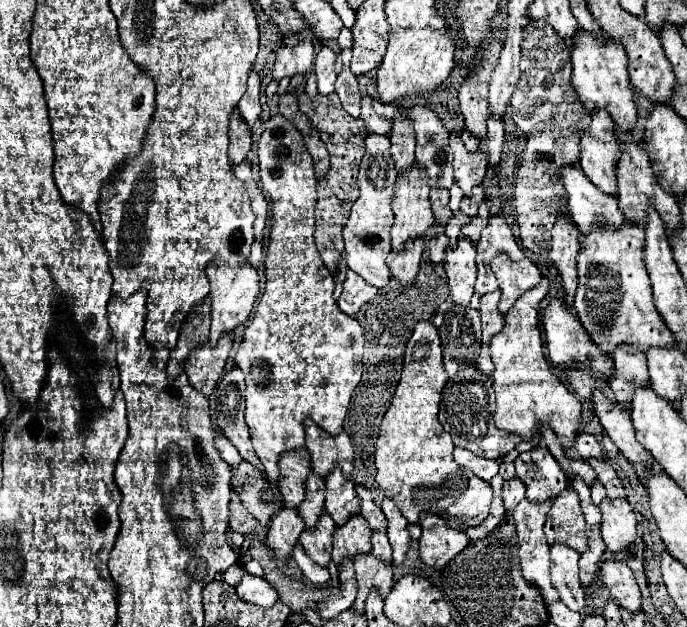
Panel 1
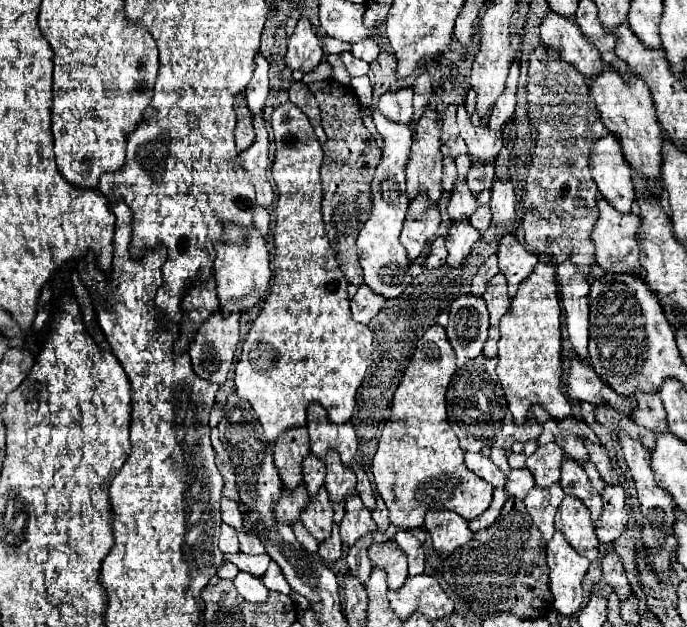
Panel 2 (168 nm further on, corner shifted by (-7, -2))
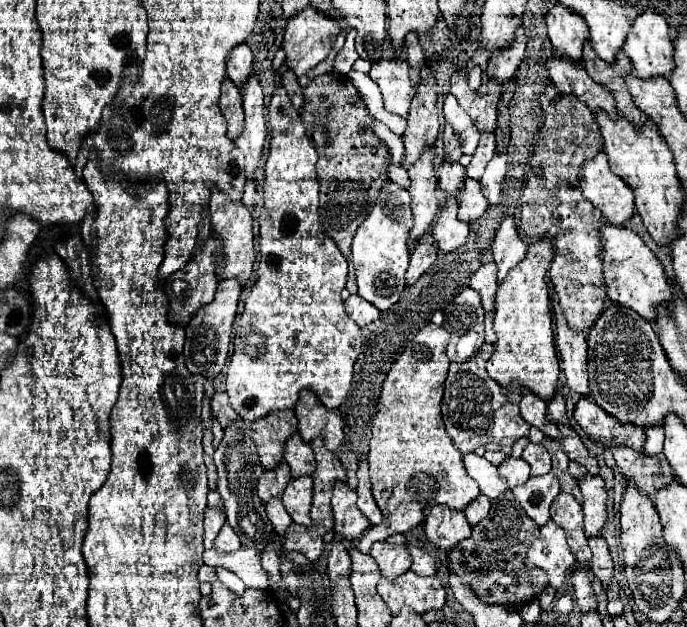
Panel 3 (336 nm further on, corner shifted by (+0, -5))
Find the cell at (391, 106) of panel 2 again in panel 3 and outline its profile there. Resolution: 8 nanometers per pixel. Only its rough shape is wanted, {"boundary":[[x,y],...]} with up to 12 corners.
{"boundary":[[404,57],[372,65],[386,111],[406,117],[414,89]]}

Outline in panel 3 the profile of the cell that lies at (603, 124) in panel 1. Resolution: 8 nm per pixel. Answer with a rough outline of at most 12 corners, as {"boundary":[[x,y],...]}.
{"boundary":[[600,151],[580,169],[580,189],[608,223],[634,213],[632,189]]}

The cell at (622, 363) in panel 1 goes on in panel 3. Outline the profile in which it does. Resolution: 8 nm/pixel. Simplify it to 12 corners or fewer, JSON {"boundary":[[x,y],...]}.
{"boundary":[[650,425],[644,451],[648,455],[660,453],[664,443],[664,429]]}

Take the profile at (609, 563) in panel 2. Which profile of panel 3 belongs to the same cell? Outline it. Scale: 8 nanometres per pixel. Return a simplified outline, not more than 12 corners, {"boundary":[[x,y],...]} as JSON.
{"boundary":[[590,537],[588,567],[604,583],[614,577],[612,557],[602,537]]}

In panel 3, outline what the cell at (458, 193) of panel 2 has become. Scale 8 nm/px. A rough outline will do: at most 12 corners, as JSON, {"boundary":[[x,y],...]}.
{"boundary":[[442,163],[438,187],[442,197],[458,199],[466,169]]}

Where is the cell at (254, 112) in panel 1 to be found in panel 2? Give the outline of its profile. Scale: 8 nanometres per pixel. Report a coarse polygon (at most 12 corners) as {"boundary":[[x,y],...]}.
{"boundary":[[255,56],[245,88],[249,110],[259,114],[269,94],[269,64]]}

